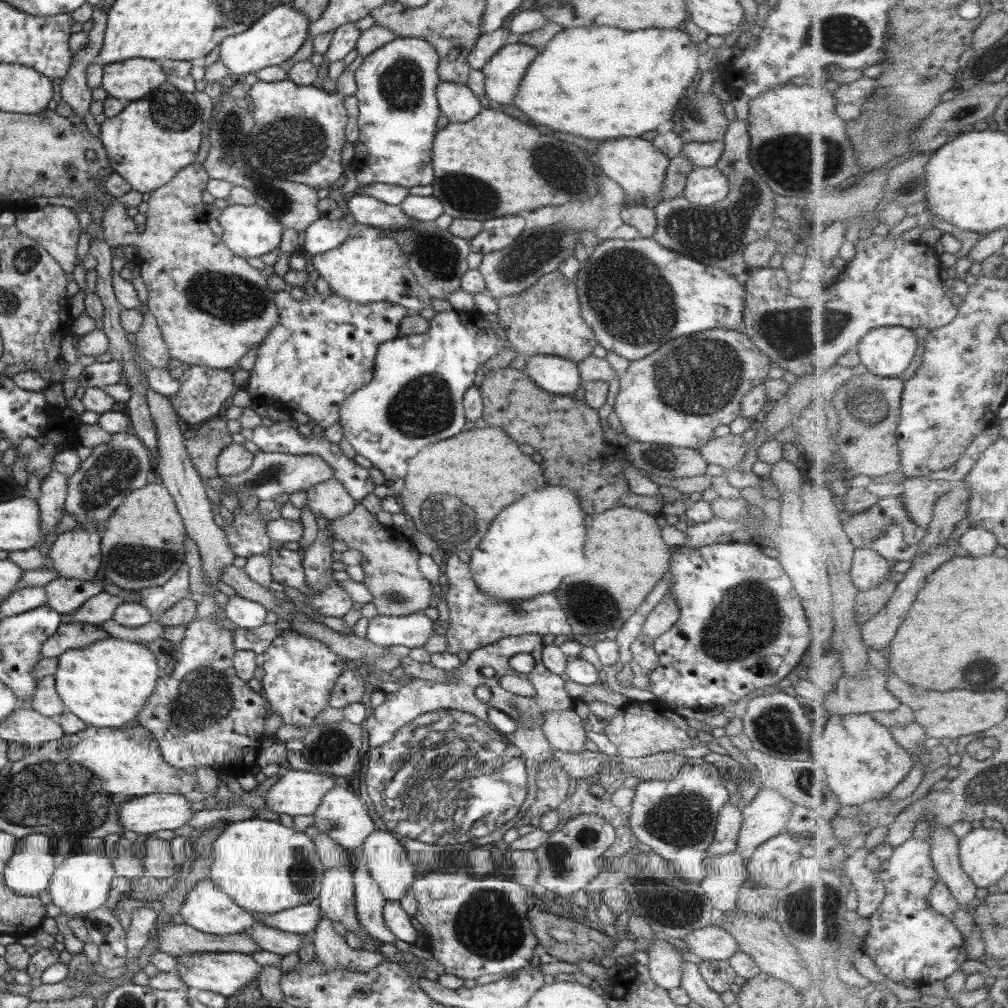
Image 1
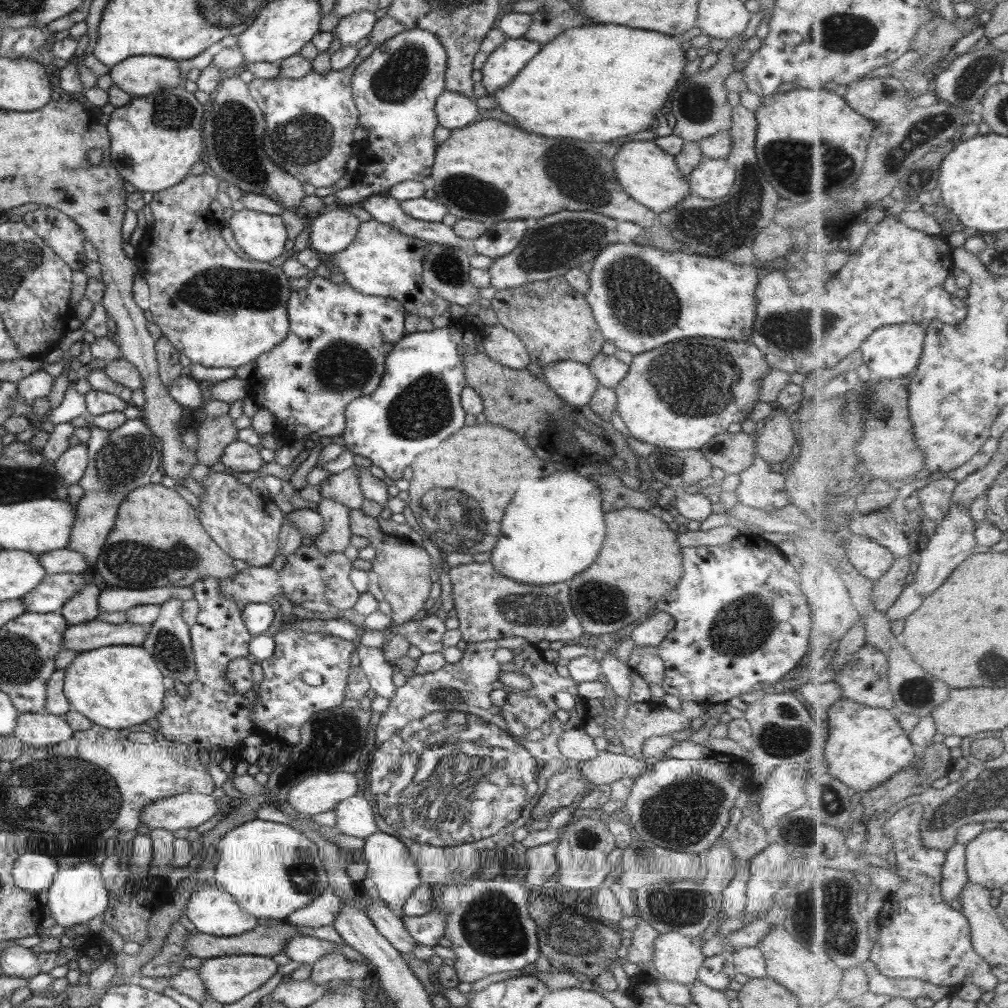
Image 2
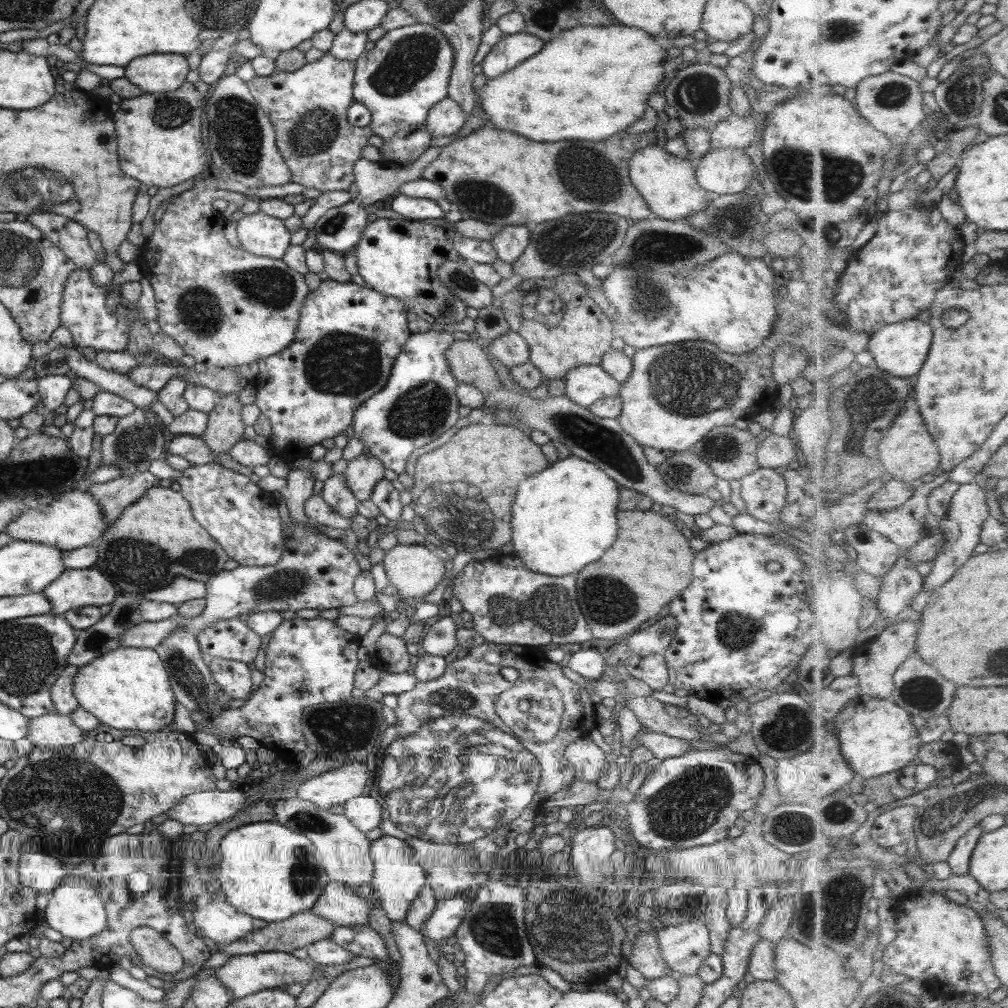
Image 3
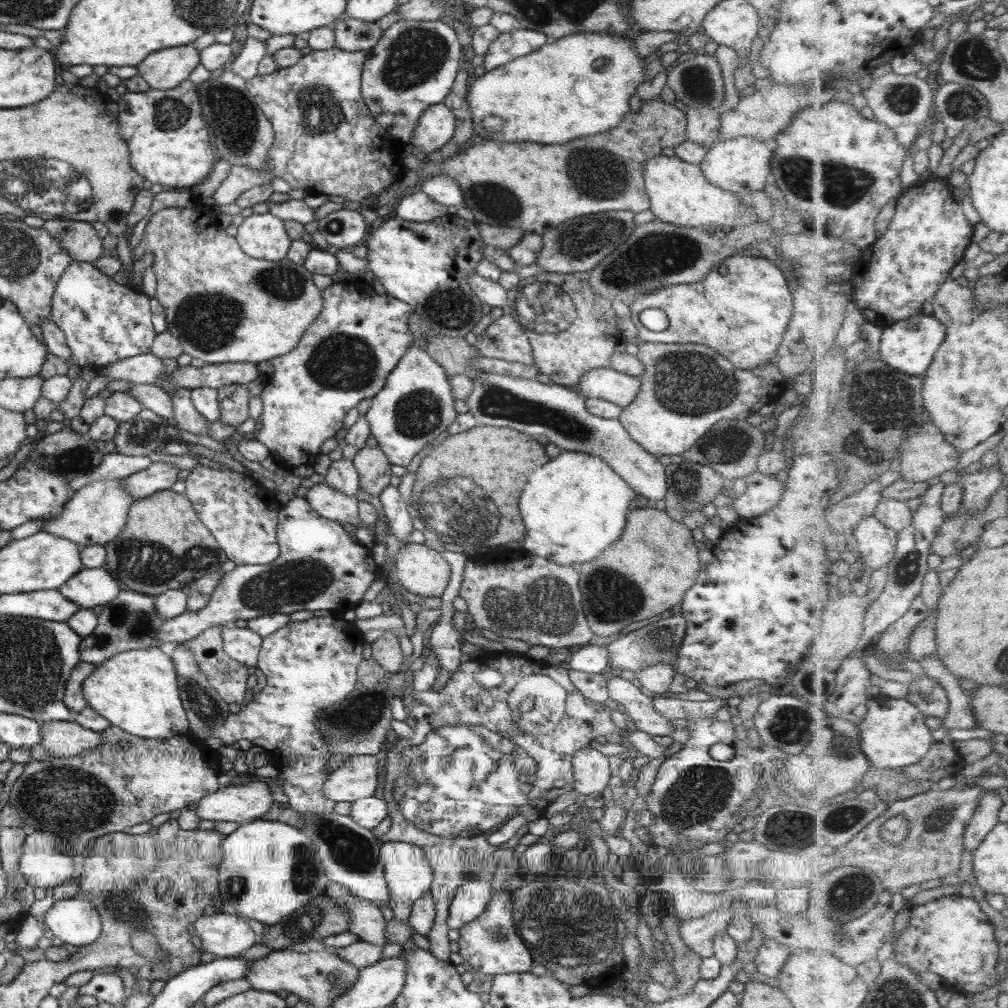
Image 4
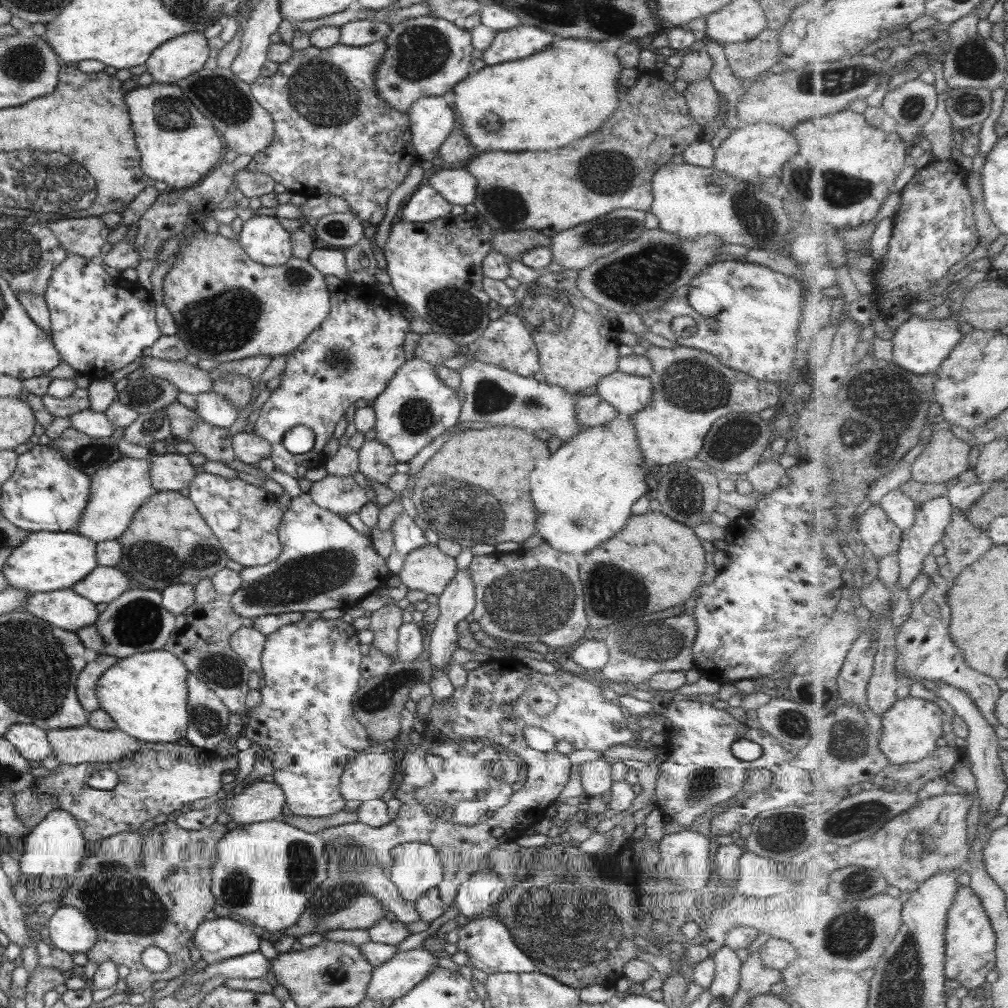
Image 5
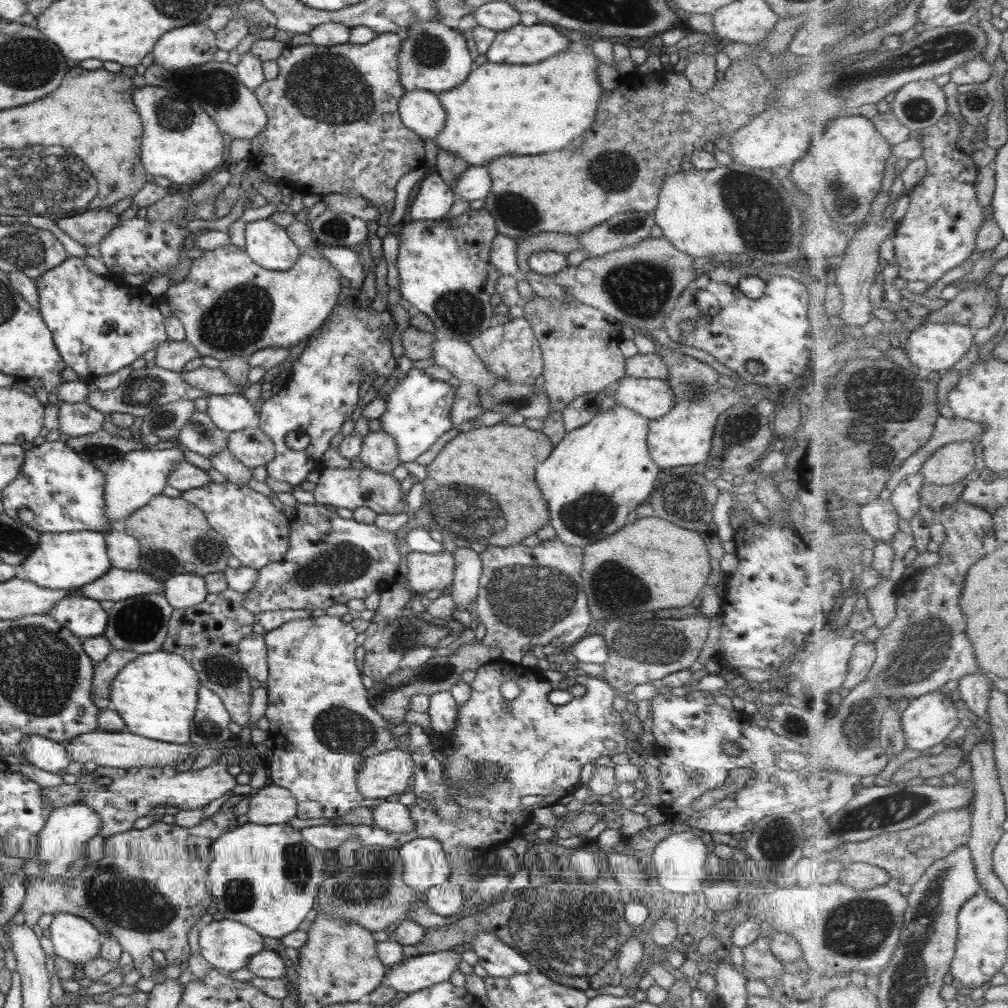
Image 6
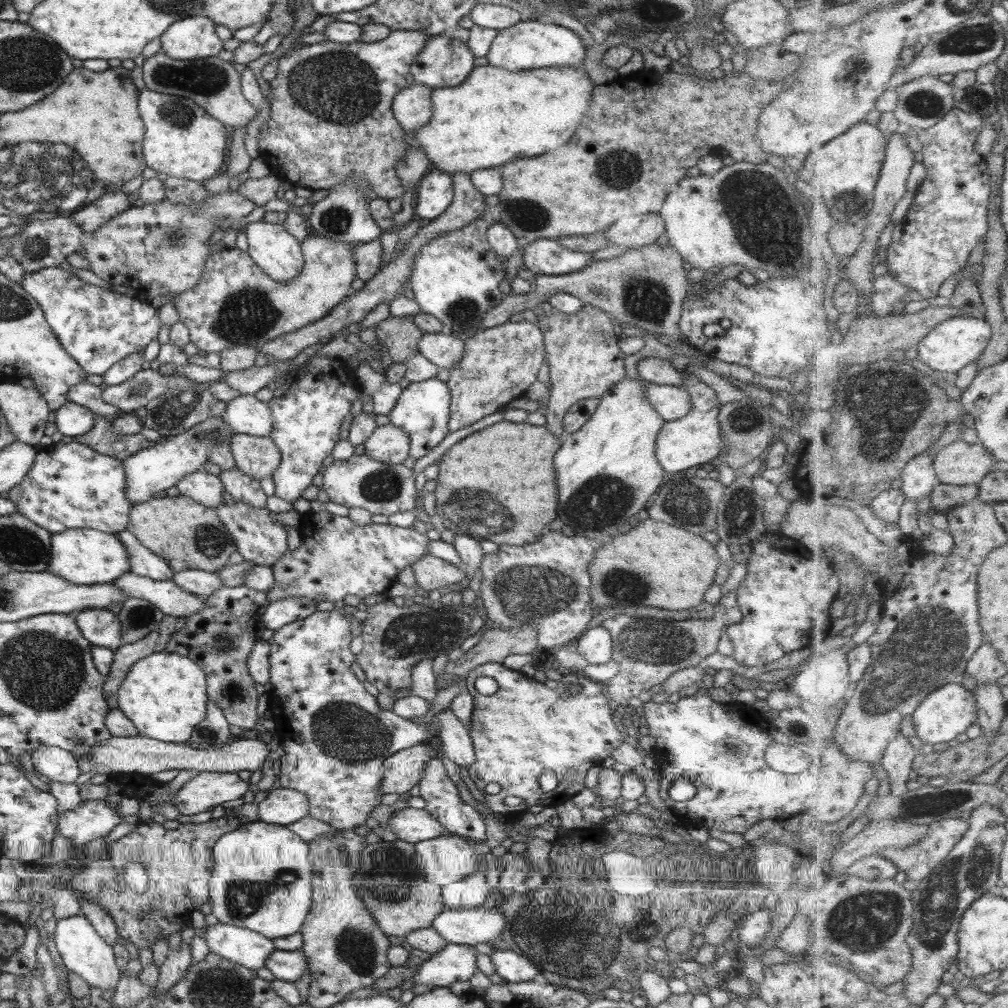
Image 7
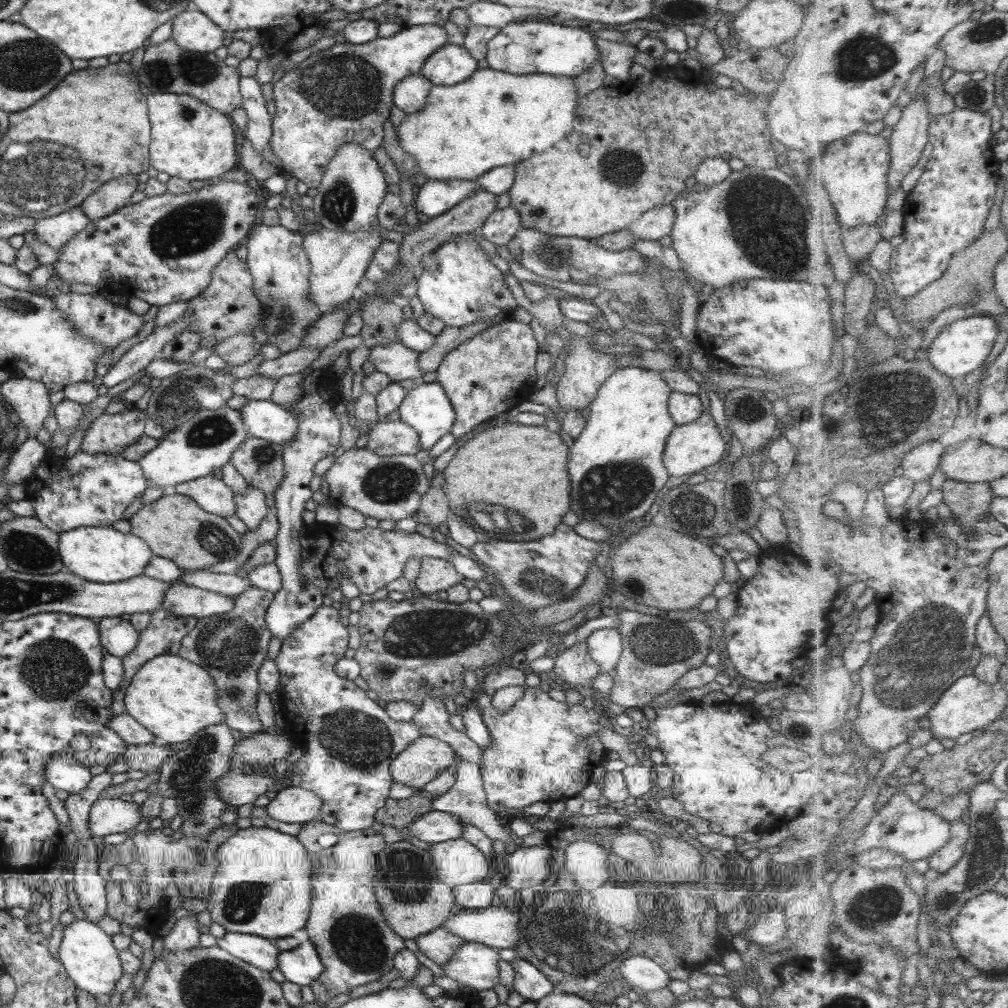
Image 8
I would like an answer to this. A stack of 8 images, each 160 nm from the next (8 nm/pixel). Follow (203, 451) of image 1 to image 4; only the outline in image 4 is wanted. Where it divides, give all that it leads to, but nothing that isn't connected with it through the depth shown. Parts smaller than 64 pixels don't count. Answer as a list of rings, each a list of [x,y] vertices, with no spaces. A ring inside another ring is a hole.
[[[229,385],[216,389],[221,414],[218,421],[235,428],[248,417],[249,393],[245,385]]]

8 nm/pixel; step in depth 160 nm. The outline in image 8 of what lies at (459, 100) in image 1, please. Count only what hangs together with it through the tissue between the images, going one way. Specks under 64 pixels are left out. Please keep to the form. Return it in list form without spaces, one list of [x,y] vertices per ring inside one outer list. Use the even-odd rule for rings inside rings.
[[[420,74],[407,76],[399,81],[392,93],[393,107],[399,109],[405,115],[417,113],[423,109],[428,93],[432,88],[429,80]]]

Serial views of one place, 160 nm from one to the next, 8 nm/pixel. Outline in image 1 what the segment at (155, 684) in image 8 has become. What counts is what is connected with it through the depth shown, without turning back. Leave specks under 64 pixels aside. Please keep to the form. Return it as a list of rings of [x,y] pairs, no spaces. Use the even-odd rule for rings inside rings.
[[[114,637],[90,642],[78,649],[69,649],[57,657],[54,677],[54,687],[64,707],[81,722],[97,728],[119,728],[123,723],[135,718],[142,709],[145,699],[153,692],[157,682],[158,666],[155,657],[139,642],[131,642]]]

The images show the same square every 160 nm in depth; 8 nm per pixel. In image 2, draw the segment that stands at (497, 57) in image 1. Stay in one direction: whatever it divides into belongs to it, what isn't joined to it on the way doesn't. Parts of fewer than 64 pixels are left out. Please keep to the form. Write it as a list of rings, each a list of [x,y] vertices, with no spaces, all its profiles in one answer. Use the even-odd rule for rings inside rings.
[[[523,37],[517,39],[506,39],[502,44],[489,54],[483,67],[481,68],[481,85],[487,94],[492,95],[509,85],[515,74],[531,60],[541,45],[535,42],[524,40]]]

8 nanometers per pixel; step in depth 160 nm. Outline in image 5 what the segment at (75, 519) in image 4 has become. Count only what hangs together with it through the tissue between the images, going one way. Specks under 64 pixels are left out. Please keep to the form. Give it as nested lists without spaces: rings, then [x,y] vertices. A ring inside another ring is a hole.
[[[150,455],[146,459],[120,456],[112,463],[97,468],[90,476],[89,498],[72,532],[91,540],[91,543],[121,537],[127,531],[136,508],[153,492],[148,475],[149,461]]]

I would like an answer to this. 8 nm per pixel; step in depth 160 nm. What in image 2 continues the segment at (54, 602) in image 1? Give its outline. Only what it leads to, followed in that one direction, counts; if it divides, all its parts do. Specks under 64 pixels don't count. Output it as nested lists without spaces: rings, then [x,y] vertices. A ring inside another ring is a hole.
[[[97,583],[83,586],[73,598],[69,598],[69,602],[66,602],[58,613],[65,619],[67,625],[93,620],[99,615],[97,596],[100,592],[100,586]]]

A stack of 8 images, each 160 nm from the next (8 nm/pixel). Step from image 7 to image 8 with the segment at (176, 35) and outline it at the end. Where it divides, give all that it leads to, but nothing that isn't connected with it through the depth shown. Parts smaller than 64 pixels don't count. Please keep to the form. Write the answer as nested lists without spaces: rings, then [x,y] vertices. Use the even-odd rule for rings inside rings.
[[[183,11],[171,20],[171,40],[187,52],[213,53],[223,45],[223,31],[202,12]]]

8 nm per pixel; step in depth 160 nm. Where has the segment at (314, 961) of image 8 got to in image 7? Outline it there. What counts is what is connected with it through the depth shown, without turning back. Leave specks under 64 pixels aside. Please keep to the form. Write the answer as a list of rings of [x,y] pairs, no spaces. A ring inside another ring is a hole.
[[[275,949],[267,956],[263,967],[273,975],[273,978],[292,983],[303,974],[304,969],[308,970],[304,956],[297,951],[285,952]]]

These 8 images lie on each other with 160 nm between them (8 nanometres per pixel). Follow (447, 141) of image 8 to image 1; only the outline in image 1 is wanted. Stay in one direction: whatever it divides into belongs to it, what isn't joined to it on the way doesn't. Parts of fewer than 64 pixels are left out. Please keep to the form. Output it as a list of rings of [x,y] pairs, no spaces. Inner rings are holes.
[[[593,24],[569,28],[552,36],[528,65],[512,108],[519,108],[531,120],[551,130],[579,134],[587,140],[639,137],[643,132],[655,131],[661,122],[671,121],[681,95],[697,74],[699,55],[697,44],[678,28],[647,28],[639,32]]]

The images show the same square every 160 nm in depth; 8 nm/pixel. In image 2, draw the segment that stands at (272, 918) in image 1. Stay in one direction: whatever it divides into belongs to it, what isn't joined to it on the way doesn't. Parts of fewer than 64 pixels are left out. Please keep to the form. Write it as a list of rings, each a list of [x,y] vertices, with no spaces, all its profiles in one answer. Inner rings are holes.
[[[327,889],[320,895],[313,897],[309,904],[303,908],[295,909],[284,918],[284,922],[290,922],[294,926],[307,926],[307,928],[319,928],[332,924],[339,910],[338,897]]]

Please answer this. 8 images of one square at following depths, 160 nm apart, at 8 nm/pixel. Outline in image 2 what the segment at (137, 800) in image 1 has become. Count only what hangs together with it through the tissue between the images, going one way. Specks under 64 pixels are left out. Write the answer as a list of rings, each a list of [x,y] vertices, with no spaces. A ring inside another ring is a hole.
[[[185,792],[147,804],[141,811],[139,822],[149,830],[162,828],[173,832],[179,828],[191,829],[214,816],[218,808],[218,800],[210,795]]]

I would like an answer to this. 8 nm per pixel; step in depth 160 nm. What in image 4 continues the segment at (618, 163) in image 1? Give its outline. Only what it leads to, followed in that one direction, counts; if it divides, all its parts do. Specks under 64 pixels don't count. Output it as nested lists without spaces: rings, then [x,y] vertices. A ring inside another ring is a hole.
[[[657,155],[642,164],[643,187],[649,210],[655,219],[676,227],[738,227],[757,223],[748,197],[737,196],[703,179],[698,165],[679,160],[675,155]]]

